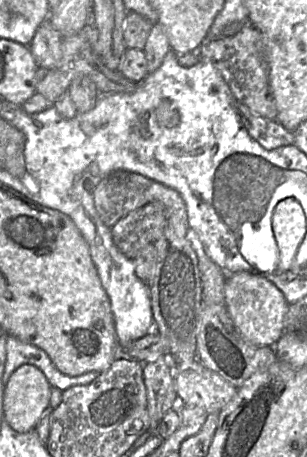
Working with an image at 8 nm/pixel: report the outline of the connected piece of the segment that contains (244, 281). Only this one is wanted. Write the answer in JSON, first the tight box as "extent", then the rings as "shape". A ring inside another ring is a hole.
{"extent":[225,272,290,346],"shape":[[[255,272],[227,274],[225,301],[235,328],[247,342],[256,346],[275,346],[283,334],[283,324],[290,304],[272,282]]]}

